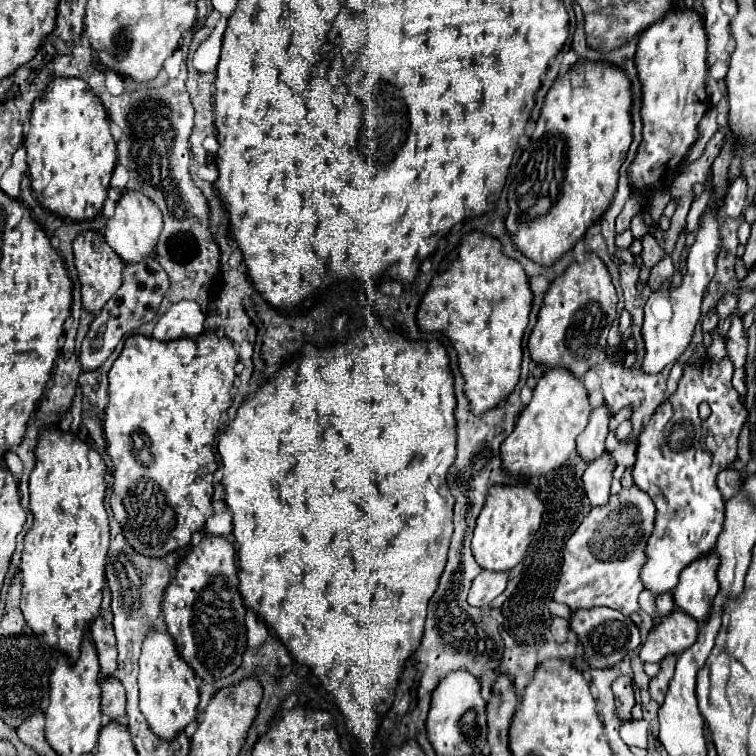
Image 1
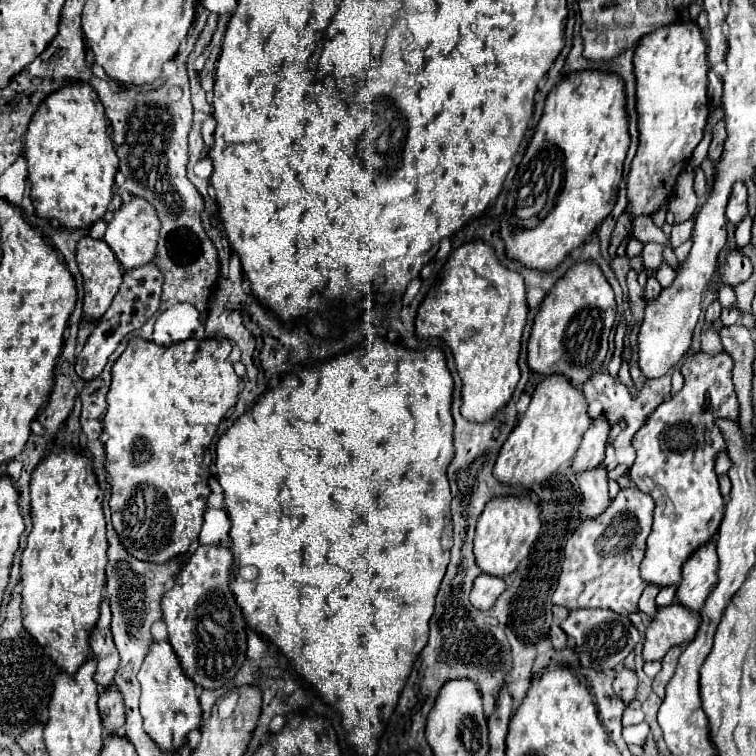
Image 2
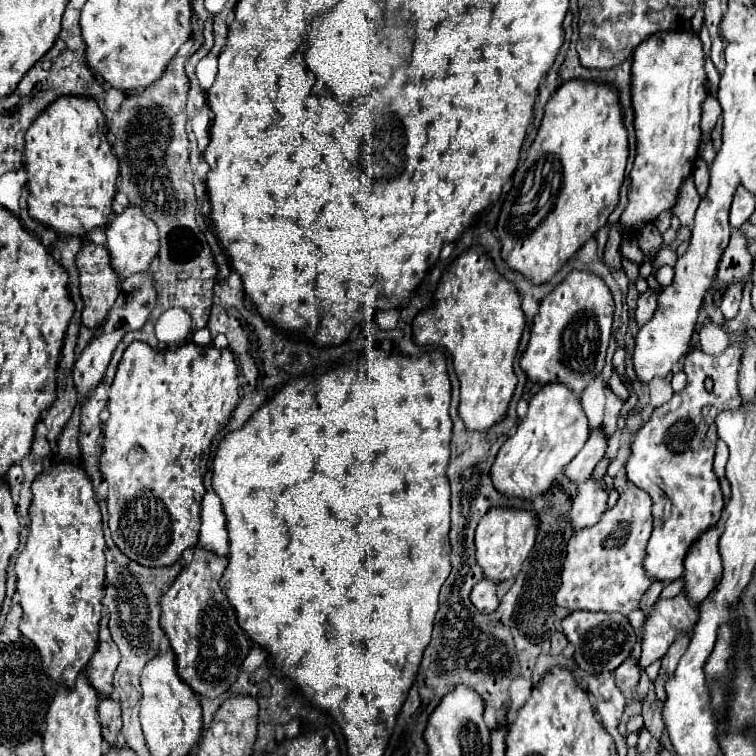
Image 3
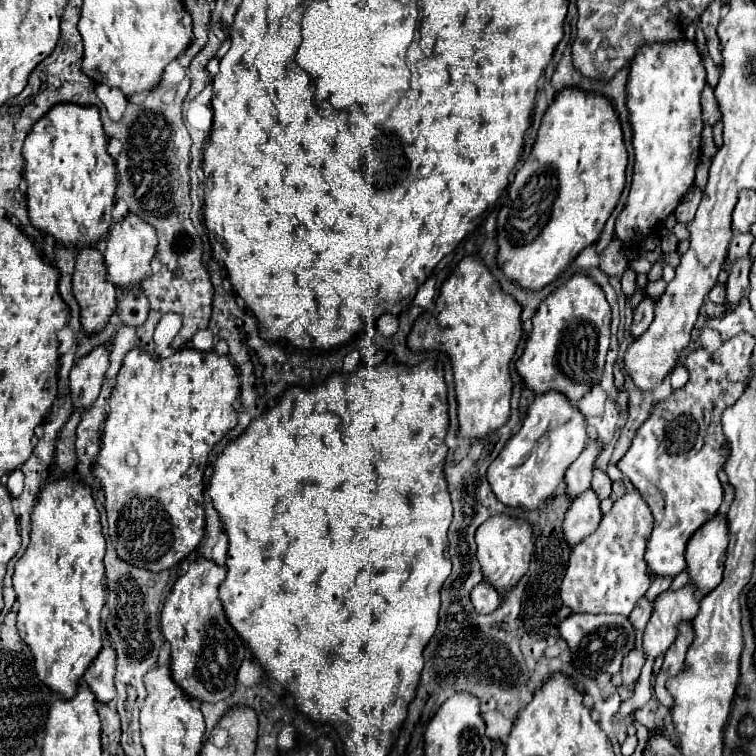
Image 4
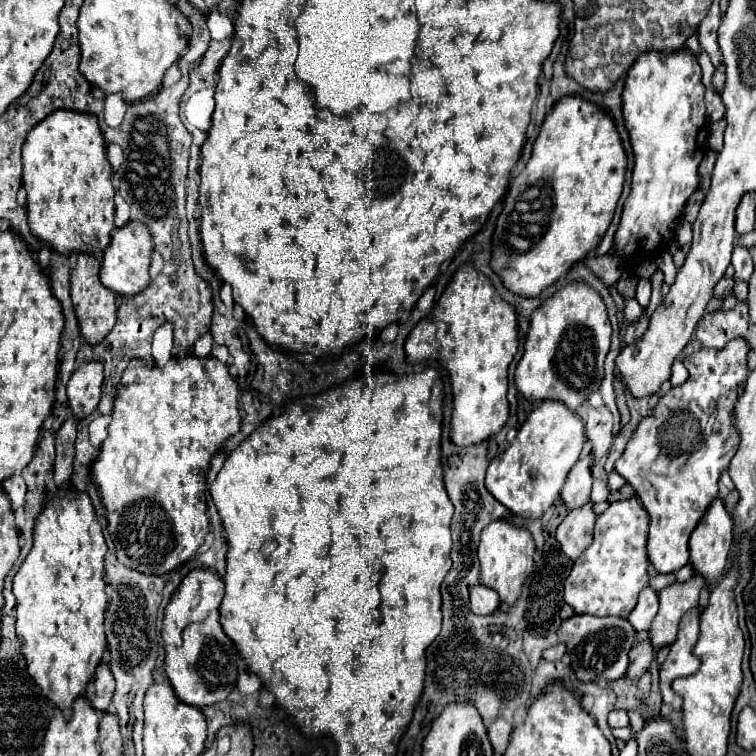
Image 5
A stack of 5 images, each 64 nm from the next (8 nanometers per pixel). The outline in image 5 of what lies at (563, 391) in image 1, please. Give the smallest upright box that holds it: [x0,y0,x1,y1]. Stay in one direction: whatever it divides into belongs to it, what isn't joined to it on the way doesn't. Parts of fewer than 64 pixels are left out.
[486,400,586,518]

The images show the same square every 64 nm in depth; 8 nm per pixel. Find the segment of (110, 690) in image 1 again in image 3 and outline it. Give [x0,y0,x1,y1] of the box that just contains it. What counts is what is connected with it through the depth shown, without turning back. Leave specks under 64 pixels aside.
[98,696,122,746]

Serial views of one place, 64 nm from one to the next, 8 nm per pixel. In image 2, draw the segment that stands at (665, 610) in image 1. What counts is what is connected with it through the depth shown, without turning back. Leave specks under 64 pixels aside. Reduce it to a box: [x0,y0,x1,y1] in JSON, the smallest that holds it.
[656,588,676,608]

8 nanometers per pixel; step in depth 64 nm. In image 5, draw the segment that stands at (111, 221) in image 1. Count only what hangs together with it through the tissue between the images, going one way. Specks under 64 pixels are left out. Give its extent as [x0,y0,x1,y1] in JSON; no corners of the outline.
[100,220,154,296]

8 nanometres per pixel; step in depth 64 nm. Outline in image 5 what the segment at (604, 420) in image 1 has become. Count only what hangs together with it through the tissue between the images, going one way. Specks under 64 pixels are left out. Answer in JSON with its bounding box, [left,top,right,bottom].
[562,454,592,508]

